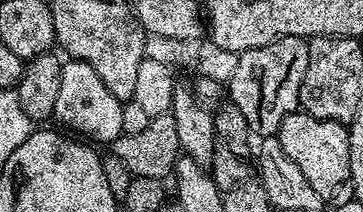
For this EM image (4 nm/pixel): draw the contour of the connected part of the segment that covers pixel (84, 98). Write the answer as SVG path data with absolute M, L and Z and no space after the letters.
M74 59L64 62L53 115L56 124L59 122L62 128L92 142L109 145L124 133L121 116L123 106L124 104L105 87L105 83L91 65Z

